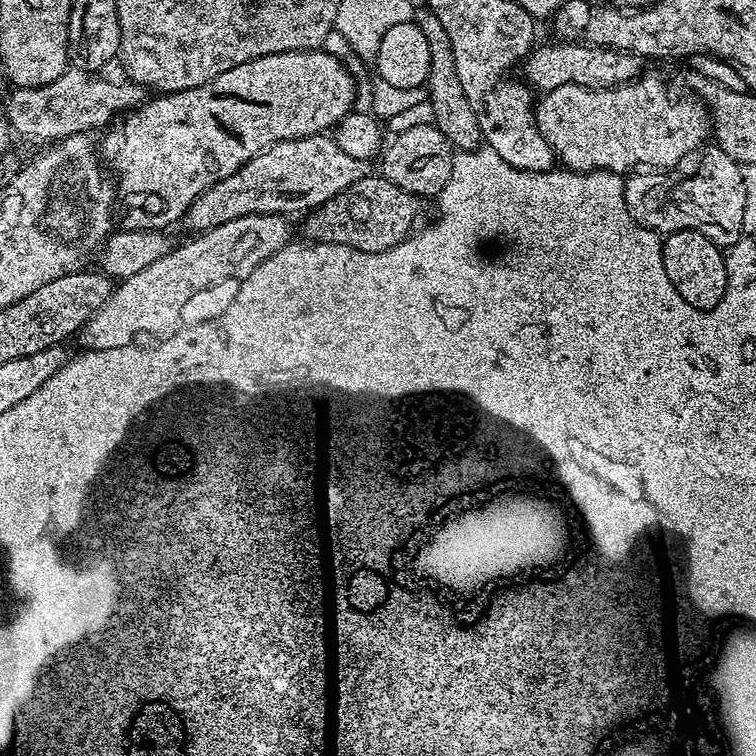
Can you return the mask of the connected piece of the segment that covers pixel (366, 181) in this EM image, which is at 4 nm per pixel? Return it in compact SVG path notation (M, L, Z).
M369 174L358 178L342 194L334 194L325 204L311 209L303 217L304 232L308 235L305 237L317 244L341 244L359 252L385 252L413 235L420 204L421 197L399 189L381 174Z

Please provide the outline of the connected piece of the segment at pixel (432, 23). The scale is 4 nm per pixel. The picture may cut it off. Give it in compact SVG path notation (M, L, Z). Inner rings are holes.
M420 6L415 9L414 23L422 34L426 34L426 46L430 46L430 74L426 85L426 100L432 103L432 116L435 126L446 136L453 149L462 152L473 152L481 147L484 135L478 126L478 114L474 114L474 106L462 91L462 82L458 82L458 70L454 66L454 50L450 47L450 37L442 22L430 9Z

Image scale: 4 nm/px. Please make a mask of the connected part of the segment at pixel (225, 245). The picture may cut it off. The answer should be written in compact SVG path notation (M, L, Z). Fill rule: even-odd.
M254 214L253 216L243 216L242 218L234 218L230 222L222 222L222 226L214 226L210 230L206 230L205 232L193 235L192 240L188 240L185 244L177 243L173 246L169 252L166 254L162 254L162 258L158 258L158 262L151 263L150 266L146 266L146 270L141 270L138 274L130 274L130 278L126 278L125 280L119 281L113 287L112 293L110 294L107 302L98 309L97 312L93 314L92 317L89 318L87 322L85 322L84 327L78 333L78 339L80 339L80 348L84 350L91 350L93 352L97 352L98 350L114 350L115 348L127 348L129 345L133 343L132 340L135 336L140 336L143 332L160 332L163 333L165 330L171 329L176 319L179 318L180 315L184 312L184 307L187 306L188 303L191 302L192 299L195 298L196 295L199 294L203 288L208 288L211 284L220 284L223 280L233 280L233 282L239 282L247 278L250 274L254 274L254 270L258 266L262 266L262 262L266 262L266 258L270 258L275 252L278 250L282 250L289 243L290 237L288 237L288 224L283 215L273 214L267 216L266 214Z

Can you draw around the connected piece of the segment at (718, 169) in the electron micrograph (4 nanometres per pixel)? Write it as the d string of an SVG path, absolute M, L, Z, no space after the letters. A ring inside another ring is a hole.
M717 146L708 152L708 173L696 176L693 180L680 180L672 184L661 196L652 193L652 180L648 176L632 174L624 181L626 210L630 218L641 229L667 234L678 230L698 230L721 248L727 250L738 242L744 234L746 202L750 199L746 182L742 178L742 167L730 154Z

